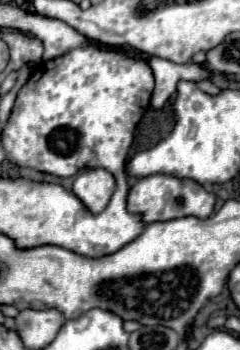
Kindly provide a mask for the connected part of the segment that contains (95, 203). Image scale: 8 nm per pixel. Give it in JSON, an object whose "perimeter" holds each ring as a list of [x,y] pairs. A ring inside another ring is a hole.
{"perimeter":[[[95,167],[81,171],[73,181],[73,193],[93,213],[101,213],[115,191],[115,177],[107,169]]]}

